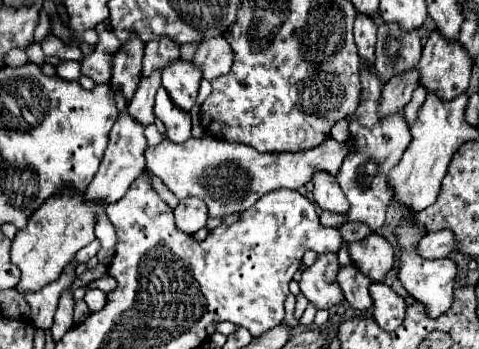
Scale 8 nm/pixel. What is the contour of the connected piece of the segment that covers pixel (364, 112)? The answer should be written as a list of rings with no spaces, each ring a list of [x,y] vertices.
[[[364,68],[360,70],[360,80],[362,80],[362,94],[360,94],[360,106],[356,110],[354,116],[350,116],[350,140],[348,144],[354,146],[354,152],[344,160],[340,174],[336,176],[342,192],[346,194],[348,202],[350,202],[350,210],[346,216],[342,214],[332,214],[332,212],[322,212],[320,214],[320,224],[322,226],[340,226],[344,222],[364,222],[368,224],[372,230],[378,230],[384,222],[384,214],[386,208],[390,204],[392,198],[392,190],[386,184],[386,176],[388,172],[394,168],[394,164],[398,164],[398,160],[402,158],[406,146],[410,144],[412,136],[410,136],[410,128],[406,124],[406,120],[402,118],[402,110],[386,120],[378,120],[376,118],[376,108],[380,102],[380,92],[384,88],[384,84],[376,78],[374,68]]]

